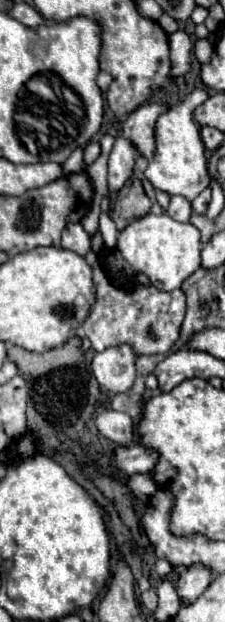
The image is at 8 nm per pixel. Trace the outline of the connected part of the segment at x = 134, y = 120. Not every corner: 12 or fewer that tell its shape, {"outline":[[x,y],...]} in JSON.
{"outline":[[143,104],[123,124],[147,158],[155,154],[155,122],[167,104]]}

